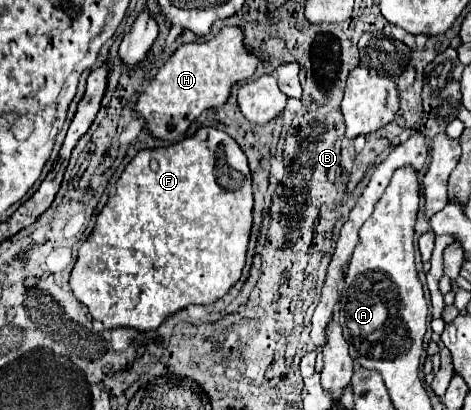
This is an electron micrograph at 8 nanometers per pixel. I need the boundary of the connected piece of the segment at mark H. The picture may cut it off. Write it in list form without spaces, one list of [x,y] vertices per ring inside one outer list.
[[[233,26],[223,28],[207,42],[183,44],[139,94],[137,104],[133,106],[135,116],[145,122],[145,128],[153,138],[177,142],[179,136],[185,134],[185,118],[193,122],[203,110],[223,106],[229,98],[231,86],[251,78],[257,64],[259,58],[245,50],[241,30]]]

